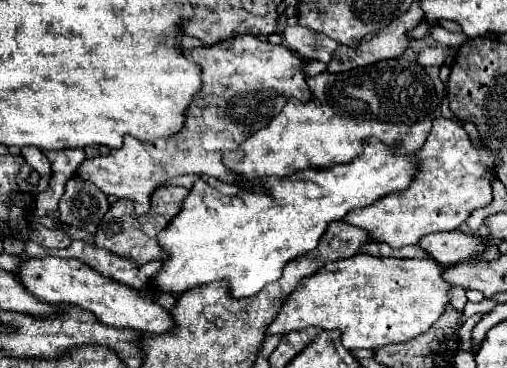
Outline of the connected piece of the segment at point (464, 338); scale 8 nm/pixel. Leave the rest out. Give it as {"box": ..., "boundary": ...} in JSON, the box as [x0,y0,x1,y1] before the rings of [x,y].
{"box":[459,314,482,351],"boundary":[[[475,314],[468,318],[466,322],[463,324],[459,331],[459,347],[463,351],[470,351],[472,344],[471,344],[471,332],[476,323],[480,321],[482,318],[482,314]]]}

